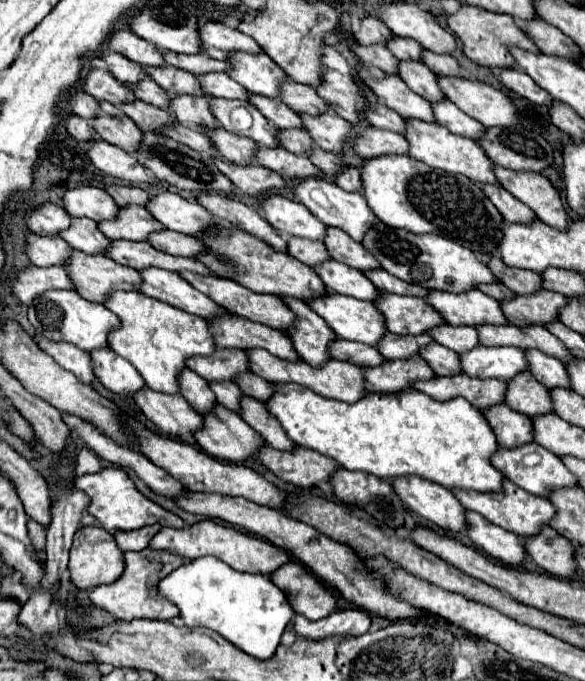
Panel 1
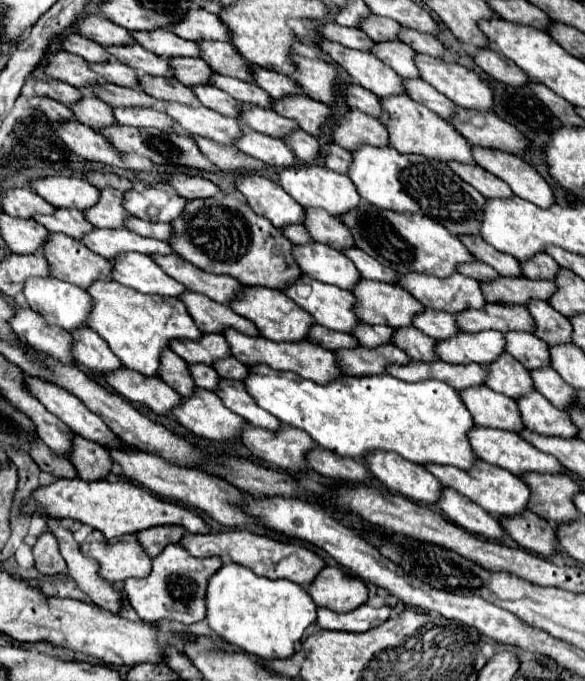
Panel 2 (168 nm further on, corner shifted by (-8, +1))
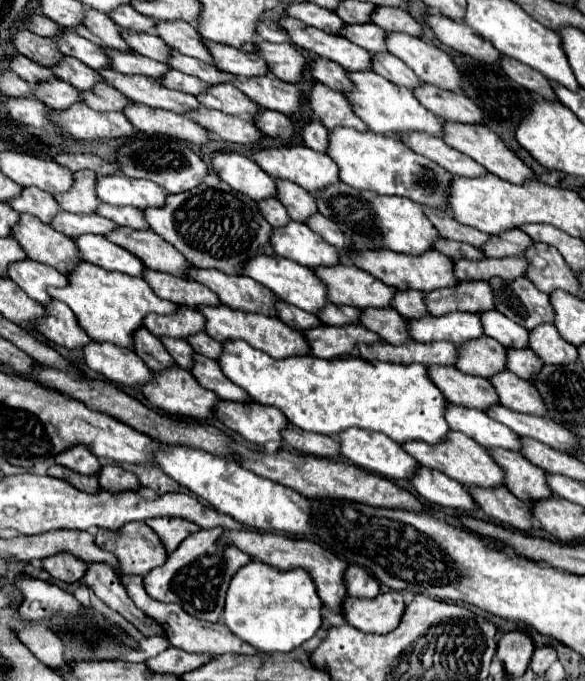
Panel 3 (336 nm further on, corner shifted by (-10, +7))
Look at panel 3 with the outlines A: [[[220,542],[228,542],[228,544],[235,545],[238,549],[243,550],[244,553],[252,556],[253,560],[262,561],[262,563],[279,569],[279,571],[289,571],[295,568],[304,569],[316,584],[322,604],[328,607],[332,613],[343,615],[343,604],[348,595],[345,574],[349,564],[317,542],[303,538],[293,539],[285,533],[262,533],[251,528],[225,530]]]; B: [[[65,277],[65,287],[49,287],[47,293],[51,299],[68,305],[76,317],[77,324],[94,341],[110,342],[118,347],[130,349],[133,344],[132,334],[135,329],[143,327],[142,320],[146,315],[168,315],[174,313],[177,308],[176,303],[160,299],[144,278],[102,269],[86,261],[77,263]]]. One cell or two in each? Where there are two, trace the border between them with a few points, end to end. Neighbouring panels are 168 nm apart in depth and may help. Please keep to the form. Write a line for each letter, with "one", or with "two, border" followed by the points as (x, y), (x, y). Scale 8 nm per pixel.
A: one
B: one

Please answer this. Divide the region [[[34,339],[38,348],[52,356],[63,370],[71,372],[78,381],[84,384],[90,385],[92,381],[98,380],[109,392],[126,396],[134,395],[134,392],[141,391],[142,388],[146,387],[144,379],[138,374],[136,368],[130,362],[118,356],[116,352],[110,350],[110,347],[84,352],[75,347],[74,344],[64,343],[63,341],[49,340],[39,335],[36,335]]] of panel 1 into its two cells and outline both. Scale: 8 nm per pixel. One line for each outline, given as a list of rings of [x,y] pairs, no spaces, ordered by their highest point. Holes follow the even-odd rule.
[[[36,335],[34,339],[38,348],[52,356],[54,361],[58,363],[63,370],[71,372],[78,381],[90,385],[92,381],[97,380],[93,372],[89,352],[80,350],[80,348],[75,347],[74,344],[49,340],[39,335]]]
[[[110,347],[99,348],[89,353],[94,375],[109,392],[131,396],[146,387],[136,368],[110,350]]]

